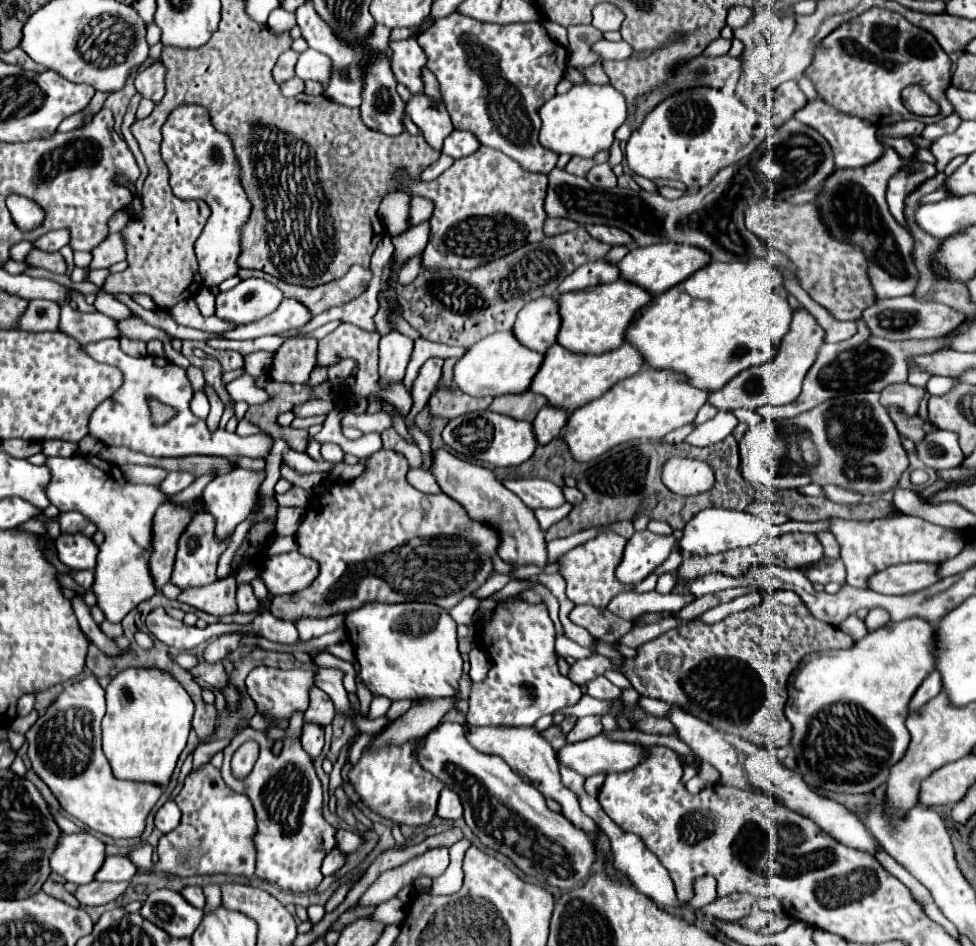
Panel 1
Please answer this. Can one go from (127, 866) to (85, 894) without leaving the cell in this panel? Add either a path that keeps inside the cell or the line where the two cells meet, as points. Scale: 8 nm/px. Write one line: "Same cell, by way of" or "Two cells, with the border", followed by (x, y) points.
Two cells, with the border (94, 881), (104, 883), (117, 883), (133, 879)

